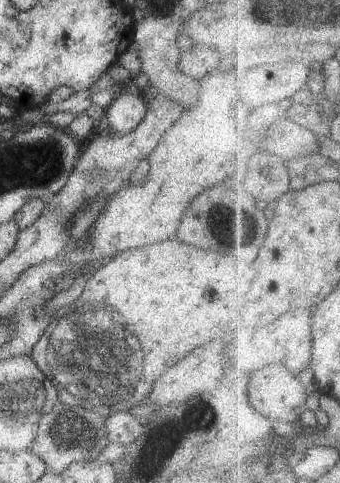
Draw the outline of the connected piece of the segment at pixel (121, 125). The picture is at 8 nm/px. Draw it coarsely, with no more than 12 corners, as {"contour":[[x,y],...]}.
{"contour":[[120,91],[104,110],[111,134],[125,135],[149,111],[143,93]]}

